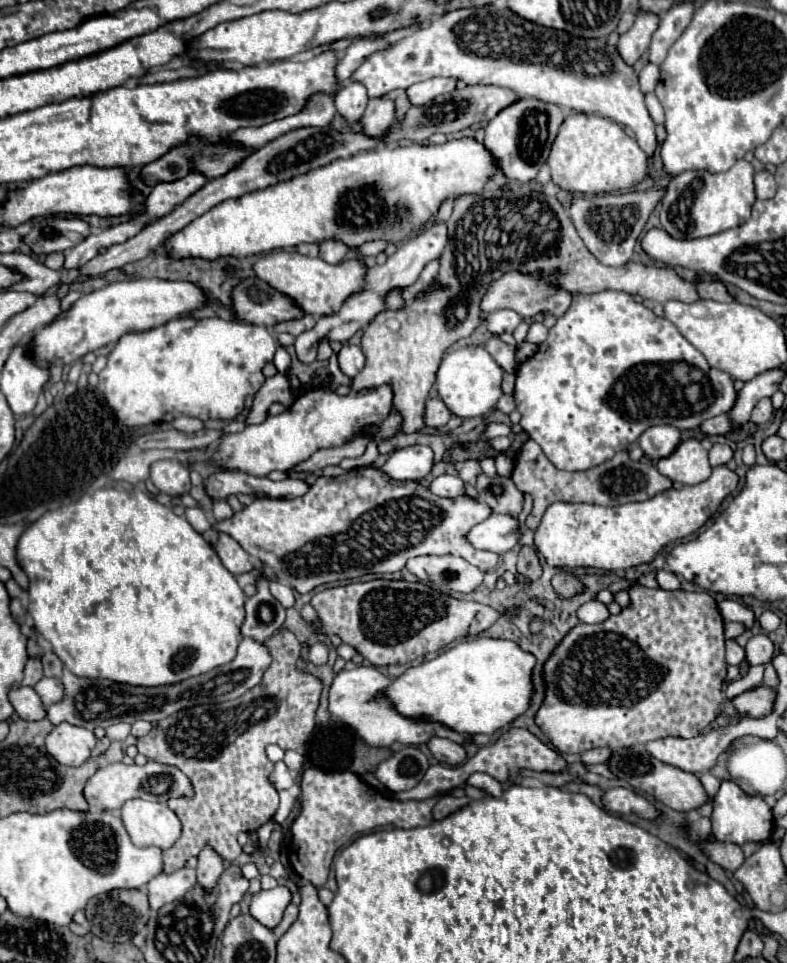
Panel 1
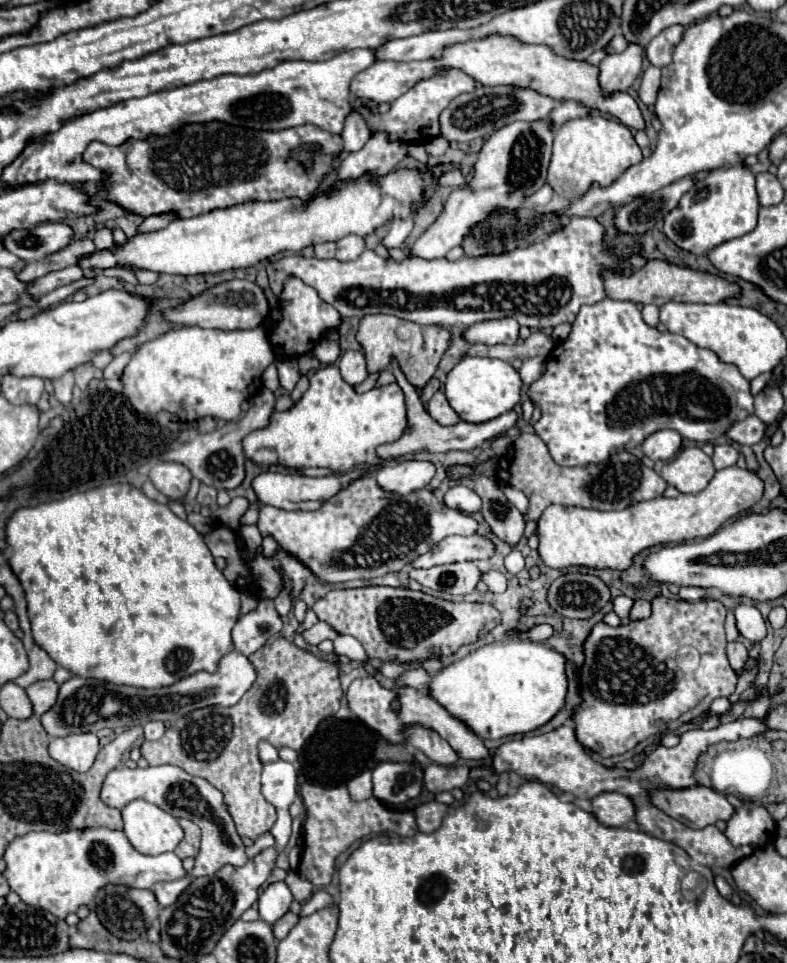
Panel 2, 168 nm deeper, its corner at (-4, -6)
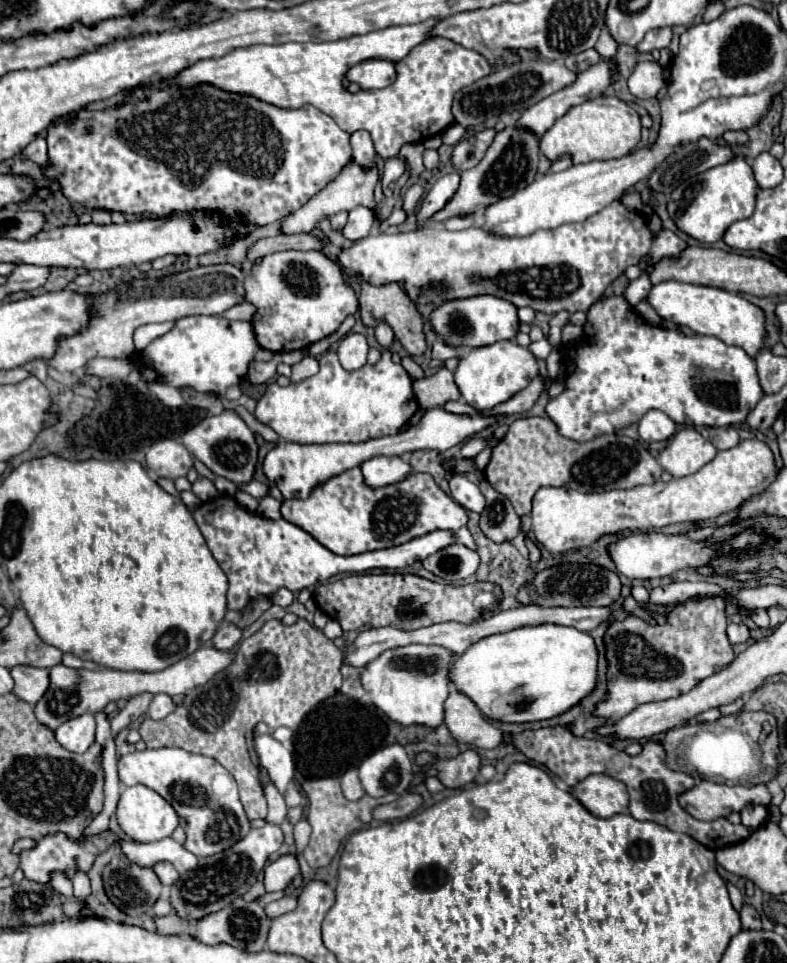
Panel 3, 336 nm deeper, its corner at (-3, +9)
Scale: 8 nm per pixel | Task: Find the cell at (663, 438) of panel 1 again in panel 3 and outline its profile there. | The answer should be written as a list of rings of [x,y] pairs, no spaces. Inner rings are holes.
[[[651,409],[649,413],[645,413],[645,417],[639,421],[639,437],[647,443],[667,441],[675,435],[675,431],[677,431],[675,421],[657,409]]]

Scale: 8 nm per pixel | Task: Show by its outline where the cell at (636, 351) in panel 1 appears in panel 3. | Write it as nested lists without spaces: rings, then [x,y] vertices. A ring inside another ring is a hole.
[[[623,295],[601,297],[589,307],[583,337],[575,347],[567,347],[565,359],[573,363],[573,371],[565,377],[563,393],[549,399],[545,407],[549,419],[557,425],[557,431],[567,439],[583,443],[601,435],[611,435],[637,423],[651,409],[667,413],[683,427],[729,427],[743,423],[753,405],[763,397],[761,387],[757,385],[755,361],[743,349],[729,347],[717,337],[685,335],[677,329],[669,331],[659,325],[649,325],[633,311]]]

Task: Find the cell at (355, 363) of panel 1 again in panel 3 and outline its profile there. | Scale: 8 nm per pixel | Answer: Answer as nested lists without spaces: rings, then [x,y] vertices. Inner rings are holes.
[[[349,333],[345,335],[339,345],[337,345],[337,355],[339,355],[339,363],[347,369],[347,371],[353,371],[353,369],[361,369],[365,363],[367,363],[367,351],[369,351],[369,345],[367,345],[367,339],[359,333]]]

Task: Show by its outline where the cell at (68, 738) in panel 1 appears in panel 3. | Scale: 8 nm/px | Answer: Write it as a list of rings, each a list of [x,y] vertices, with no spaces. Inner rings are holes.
[[[81,715],[65,721],[55,731],[55,739],[73,753],[85,753],[95,741],[95,715]]]

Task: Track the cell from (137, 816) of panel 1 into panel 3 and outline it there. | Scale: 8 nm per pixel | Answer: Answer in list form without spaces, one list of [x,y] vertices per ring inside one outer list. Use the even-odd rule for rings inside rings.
[[[133,785],[127,787],[121,793],[121,799],[117,803],[117,823],[123,829],[123,833],[139,843],[149,843],[149,841],[159,841],[163,837],[169,837],[175,827],[179,825],[179,815],[177,811],[153,789],[145,787],[145,785]]]

